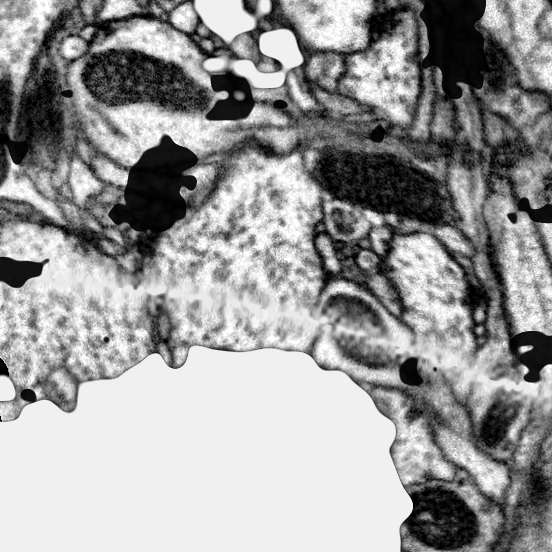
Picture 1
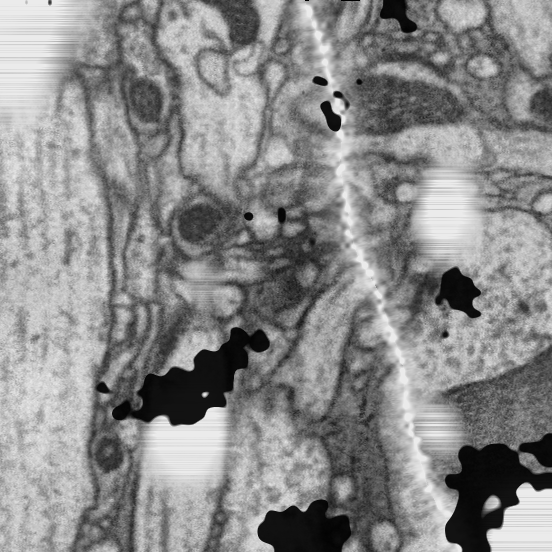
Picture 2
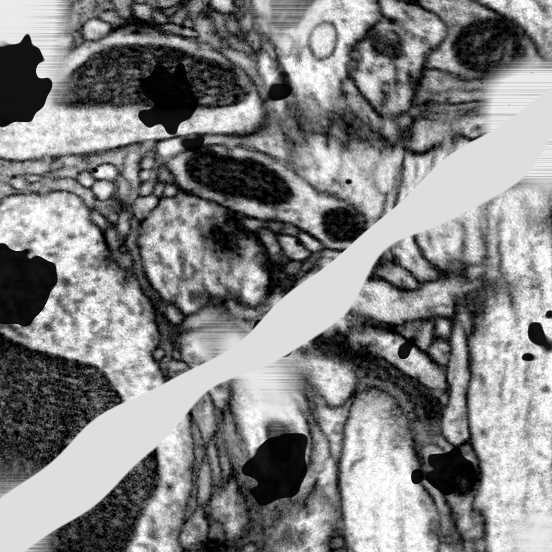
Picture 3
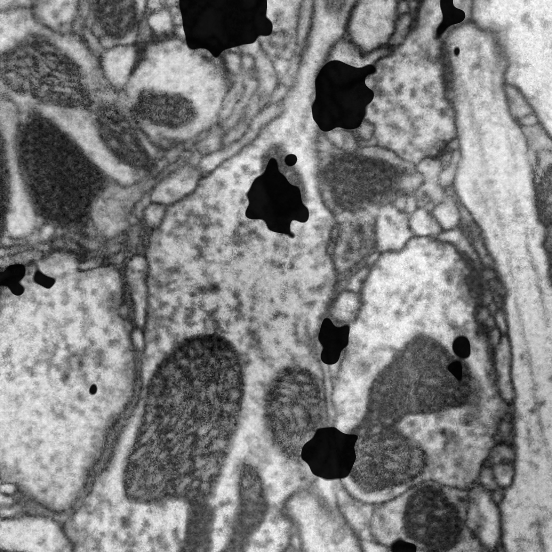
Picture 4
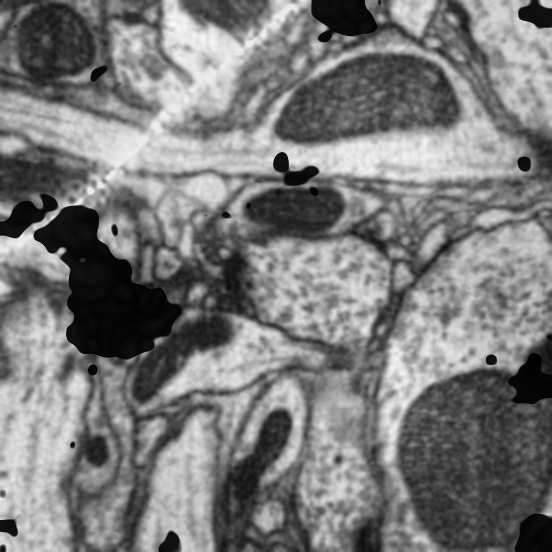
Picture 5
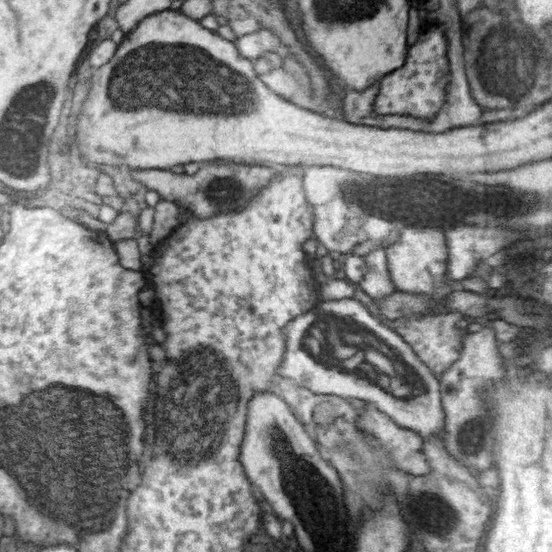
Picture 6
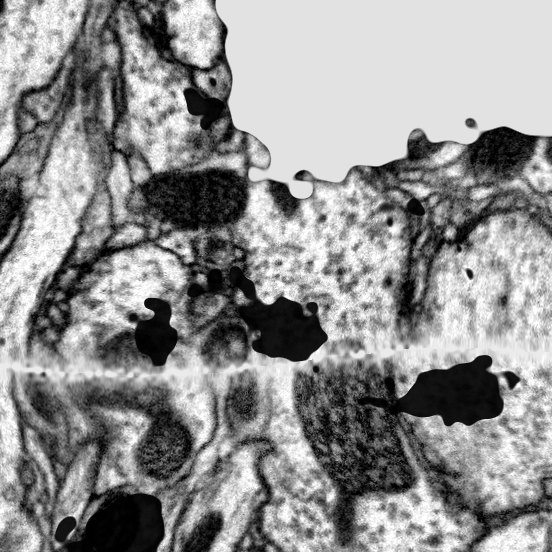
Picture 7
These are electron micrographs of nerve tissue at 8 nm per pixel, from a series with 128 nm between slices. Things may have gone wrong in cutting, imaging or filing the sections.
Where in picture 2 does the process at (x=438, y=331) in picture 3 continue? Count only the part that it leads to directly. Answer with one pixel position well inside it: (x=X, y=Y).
(x=140, y=313)

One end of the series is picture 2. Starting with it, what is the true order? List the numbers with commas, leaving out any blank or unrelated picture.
2, 3, 5, 6, 1, 7, 4

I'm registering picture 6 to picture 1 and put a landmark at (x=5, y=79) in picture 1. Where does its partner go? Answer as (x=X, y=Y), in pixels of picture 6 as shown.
(x=40, y=93)

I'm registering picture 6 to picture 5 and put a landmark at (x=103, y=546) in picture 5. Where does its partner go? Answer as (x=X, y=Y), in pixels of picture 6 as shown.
(x=453, y=549)

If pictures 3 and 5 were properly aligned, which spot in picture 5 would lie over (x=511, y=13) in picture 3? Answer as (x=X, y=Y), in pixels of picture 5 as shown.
(x=41, y=1)

